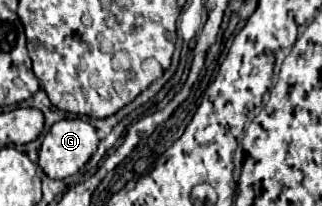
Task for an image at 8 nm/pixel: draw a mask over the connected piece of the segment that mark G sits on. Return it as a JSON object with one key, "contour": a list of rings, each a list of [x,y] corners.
{"contour":[[[63,119],[57,121],[49,133],[45,135],[41,149],[39,149],[39,167],[43,169],[43,173],[49,179],[65,179],[69,175],[75,175],[89,159],[91,155],[97,151],[99,145],[99,137],[97,131],[91,123],[83,121],[83,119]]]}

